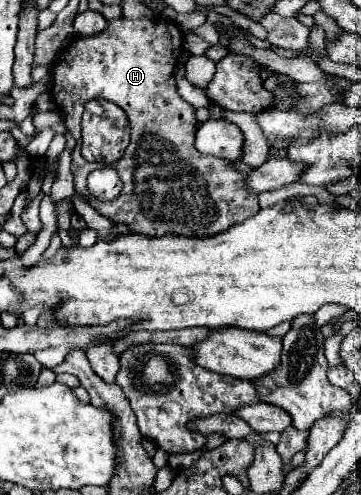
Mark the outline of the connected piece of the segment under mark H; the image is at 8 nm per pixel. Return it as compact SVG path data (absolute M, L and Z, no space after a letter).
M127 17L107 19L107 29L91 35L91 37L75 37L67 51L61 53L59 63L53 65L53 101L61 109L61 115L65 119L65 127L71 131L71 135L77 141L77 147L73 151L73 163L71 171L75 177L75 189L87 197L89 201L89 189L87 189L87 175L97 167L97 163L89 163L81 155L81 115L85 103L93 99L105 99L115 105L119 105L131 125L131 143L123 153L123 159L119 159L113 167L123 181L121 195L115 201L101 203L99 199L89 201L91 207L95 207L103 217L115 221L115 223L127 223L129 231L133 233L147 233L147 235L165 235L165 233L177 233L177 235L195 235L195 237L207 237L221 233L229 229L233 223L241 223L249 215L255 215L259 211L257 195L245 189L245 175L237 173L227 161L219 157L209 157L199 153L193 147L195 131L197 131L197 119L195 109L183 101L177 93L175 79L173 79L173 67L181 55L183 49L183 33L173 25L171 21L153 21L149 17L135 19L135 23Z

